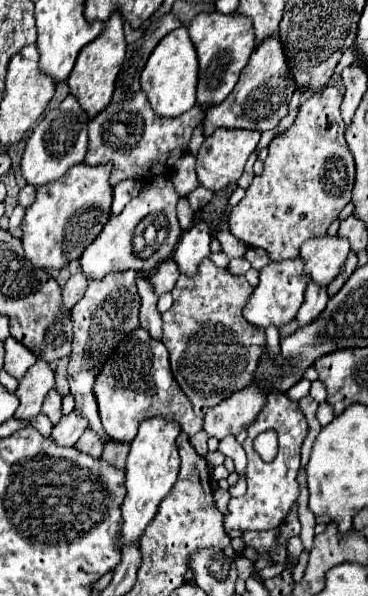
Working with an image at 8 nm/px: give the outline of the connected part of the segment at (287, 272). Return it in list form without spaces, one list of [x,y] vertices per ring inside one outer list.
[[[287,259],[287,261],[283,261],[283,263],[273,263],[273,261],[271,261],[267,267],[263,267],[263,269],[261,269],[261,281],[259,281],[259,285],[255,287],[249,303],[247,303],[245,309],[243,309],[245,319],[247,319],[249,323],[261,327],[261,329],[265,329],[265,327],[269,327],[269,325],[281,327],[281,325],[285,325],[287,321],[295,319],[295,315],[297,315],[297,311],[299,311],[299,307],[301,307],[301,303],[303,303],[305,287],[307,287],[307,283],[309,283],[309,279],[303,277],[303,275],[307,275],[307,273],[303,271],[303,259]]]

